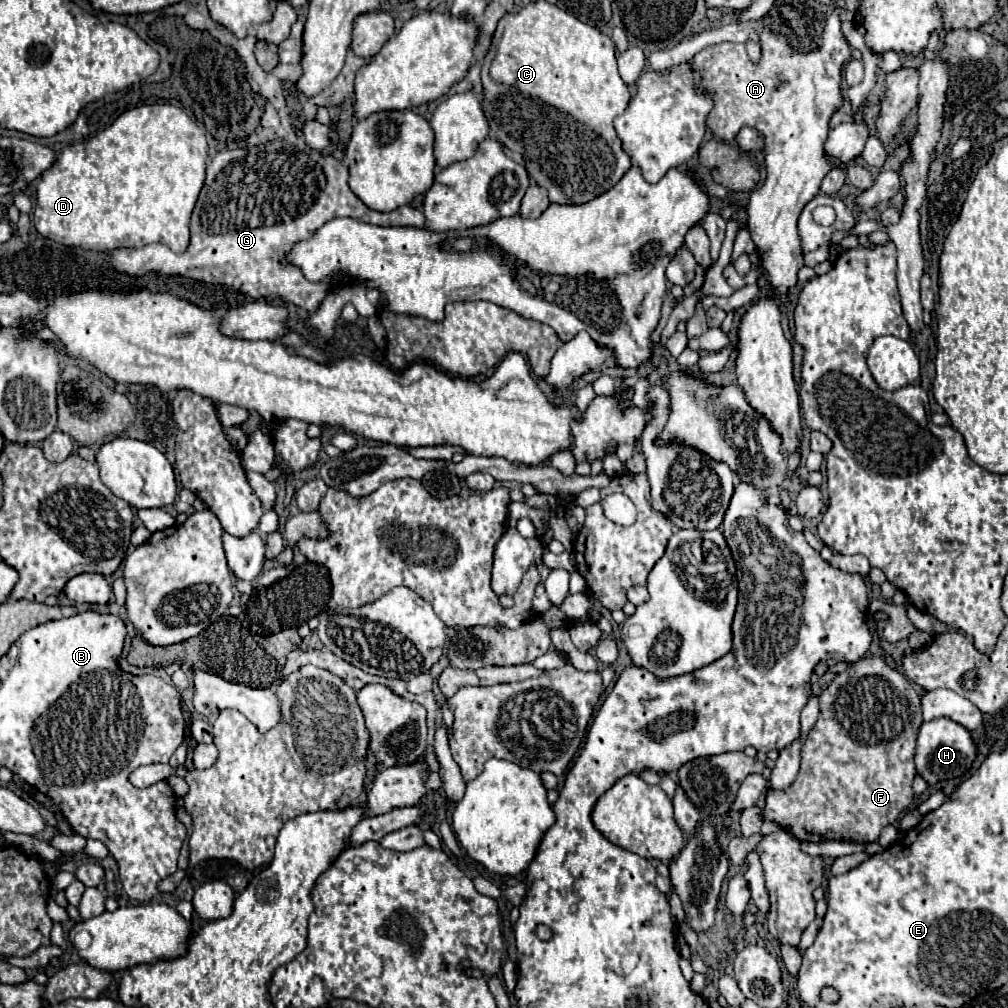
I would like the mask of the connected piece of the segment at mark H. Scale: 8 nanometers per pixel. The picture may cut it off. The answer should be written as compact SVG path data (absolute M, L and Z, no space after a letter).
M936 718L936 720L924 722L920 728L918 746L916 746L916 772L928 784L966 776L976 760L976 754L978 754L978 750L972 740L972 734L964 726L960 726L958 722L948 720L948 718Z

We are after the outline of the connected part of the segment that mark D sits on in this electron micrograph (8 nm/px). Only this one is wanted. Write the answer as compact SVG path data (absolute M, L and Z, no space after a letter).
M152 104L124 112L104 132L86 142L66 146L56 162L42 174L36 194L36 230L62 244L90 252L112 252L118 248L142 248L162 242L174 252L184 252L190 244L190 214L204 184L208 144L204 132L178 106Z

